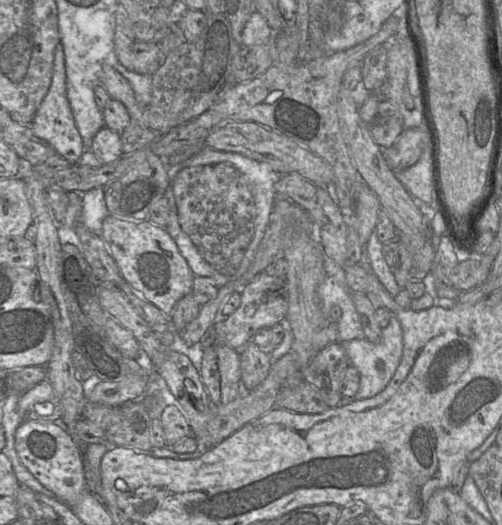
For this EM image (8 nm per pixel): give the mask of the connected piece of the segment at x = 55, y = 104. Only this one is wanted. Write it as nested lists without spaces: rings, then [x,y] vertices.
[[[59,43],[54,50],[53,76],[50,88],[31,122],[33,133],[48,142],[56,154],[66,159],[70,164],[78,164],[85,151],[85,146],[76,127],[70,103],[66,93],[65,56],[63,46]]]

